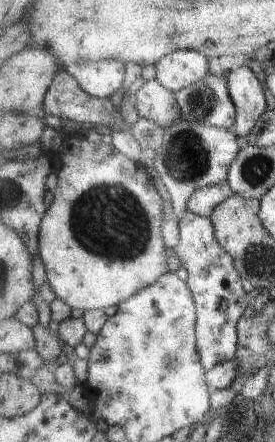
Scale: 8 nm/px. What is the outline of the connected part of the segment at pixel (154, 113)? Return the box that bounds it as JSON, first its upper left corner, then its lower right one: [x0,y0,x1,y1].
[135,78,184,129]

